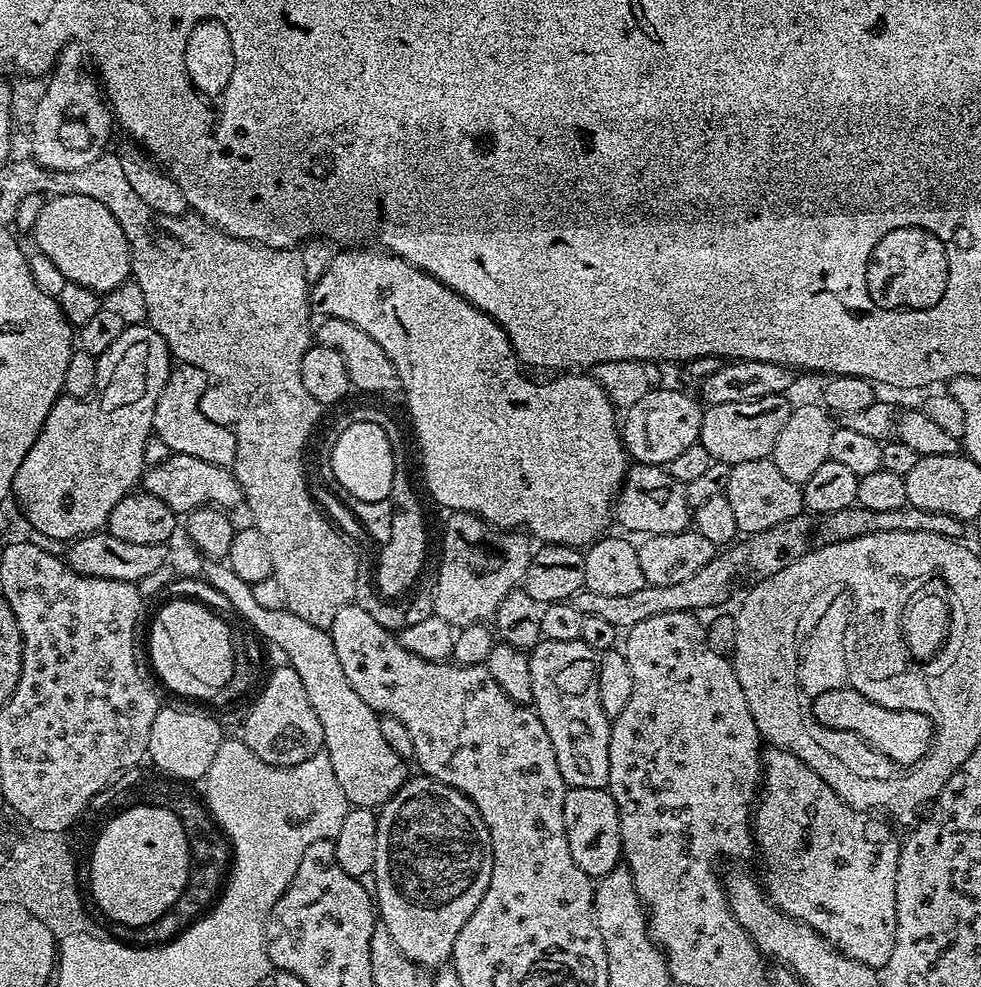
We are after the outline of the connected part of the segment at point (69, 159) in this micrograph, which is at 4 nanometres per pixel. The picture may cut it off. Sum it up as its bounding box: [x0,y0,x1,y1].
[30,55,105,172]

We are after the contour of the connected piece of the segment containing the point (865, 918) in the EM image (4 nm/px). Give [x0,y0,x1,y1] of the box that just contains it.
[754,746,901,969]

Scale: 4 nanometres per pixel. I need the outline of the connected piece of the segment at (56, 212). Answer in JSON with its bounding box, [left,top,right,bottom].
[34,194,132,294]

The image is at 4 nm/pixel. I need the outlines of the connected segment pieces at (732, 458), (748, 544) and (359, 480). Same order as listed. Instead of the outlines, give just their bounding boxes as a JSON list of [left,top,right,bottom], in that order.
[[698,395,794,464],[570,514,814,630],[332,422,398,502]]

